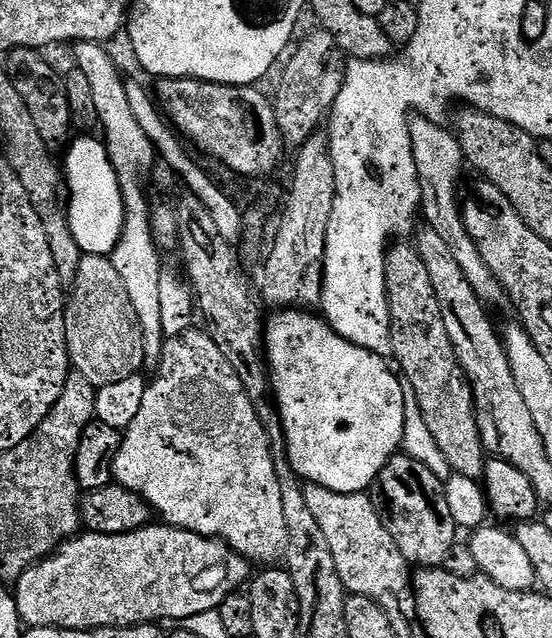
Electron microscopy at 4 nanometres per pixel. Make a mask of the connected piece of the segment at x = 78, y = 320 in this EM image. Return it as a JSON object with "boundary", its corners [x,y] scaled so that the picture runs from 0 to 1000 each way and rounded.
{"boundary":[[[149,400],[129,451],[132,459],[123,459],[118,478],[118,528],[130,582],[174,610],[250,588],[263,577],[259,524],[203,406]]]}

